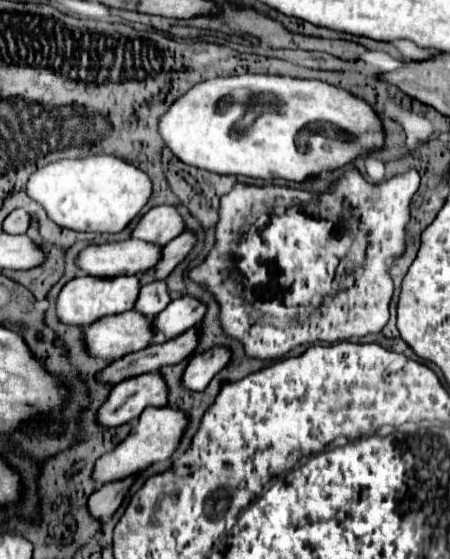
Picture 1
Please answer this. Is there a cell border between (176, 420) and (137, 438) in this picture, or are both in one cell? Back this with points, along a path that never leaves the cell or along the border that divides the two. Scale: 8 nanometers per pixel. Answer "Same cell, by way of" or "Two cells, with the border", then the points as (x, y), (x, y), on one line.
Same cell, by way of (157, 434)

